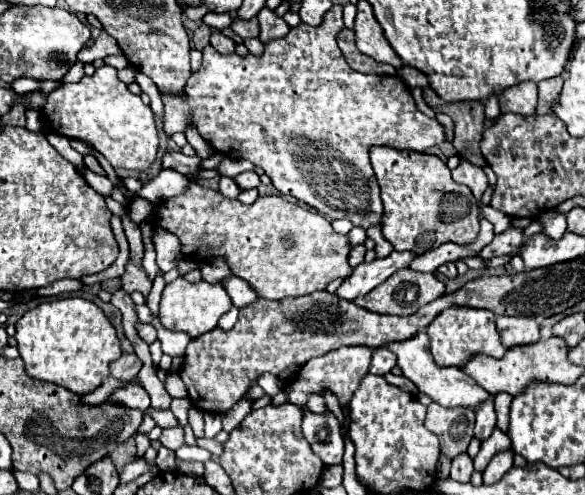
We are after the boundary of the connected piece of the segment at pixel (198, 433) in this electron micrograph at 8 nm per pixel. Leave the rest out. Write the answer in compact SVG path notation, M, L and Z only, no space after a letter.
M197 408L189 410L189 424L193 428L195 438L203 438L203 412Z

